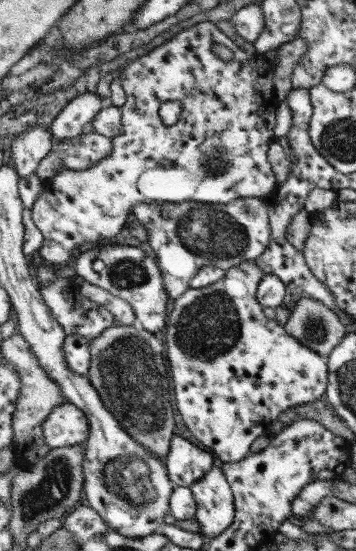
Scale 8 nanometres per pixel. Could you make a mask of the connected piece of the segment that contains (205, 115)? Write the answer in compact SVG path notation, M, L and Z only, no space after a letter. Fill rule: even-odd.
M205 20L181 30L171 39L166 40L164 44L160 46L157 45L155 49L147 52L147 55L142 55L135 61L128 63L125 68L118 72L117 76L120 78L128 96L126 104L121 108L123 130L121 130L121 134L112 139L114 145L113 154L107 158L103 158L103 160L97 162L95 166L89 169L74 170L65 168L65 170L59 170L57 176L50 181L43 180L43 193L39 194L39 198L37 198L35 206L33 206L33 220L35 220L35 223L44 235L43 247L41 247L38 256L45 261L45 267L37 267L34 280L40 287L47 287L60 278L57 271L60 270L61 266L67 266L69 264L69 251L71 251L71 255L73 255L77 249L94 246L96 243L101 243L103 239L109 239L111 241L123 240L126 224L132 219L133 209L139 205L139 203L167 202L180 204L195 201L227 205L241 198L265 199L266 196L277 188L278 179L272 163L269 161L269 147L277 141L277 111L280 109L282 101L276 94L276 63L268 61L267 56L259 52L255 52L252 55L244 49L241 49L231 37L218 28L216 23ZM215 45L225 45L234 54L233 59L229 62L223 61L223 59L213 51ZM165 101L180 101L182 103L182 111L178 121L172 126L163 126L161 124L161 117L159 117L159 107L161 107Z

